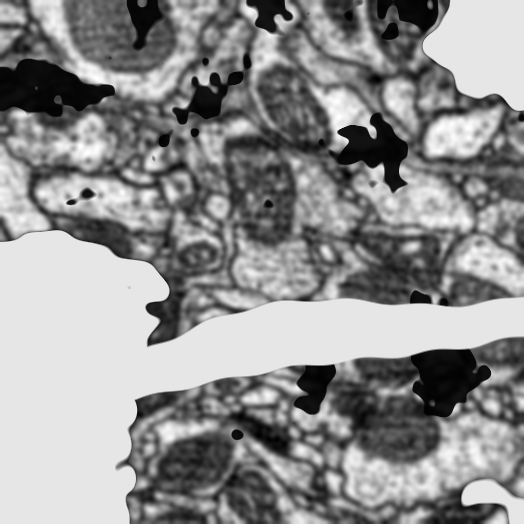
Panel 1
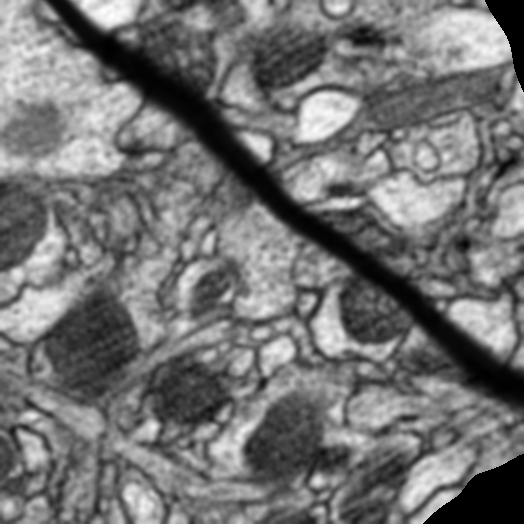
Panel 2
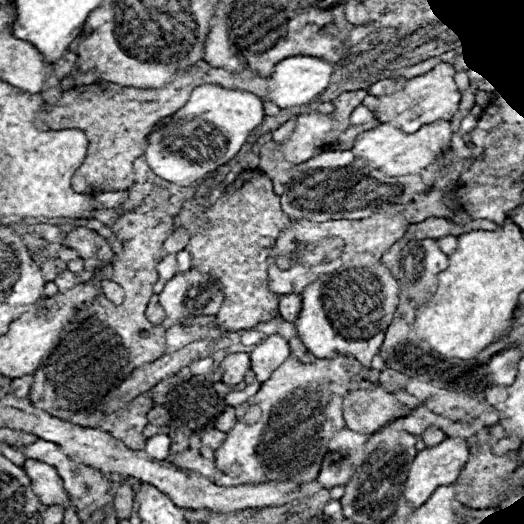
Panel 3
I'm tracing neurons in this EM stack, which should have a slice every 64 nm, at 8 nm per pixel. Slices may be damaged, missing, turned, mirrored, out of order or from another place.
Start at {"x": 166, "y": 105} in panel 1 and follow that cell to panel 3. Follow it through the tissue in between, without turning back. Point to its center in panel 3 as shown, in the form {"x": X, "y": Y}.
{"x": 114, "y": 200}

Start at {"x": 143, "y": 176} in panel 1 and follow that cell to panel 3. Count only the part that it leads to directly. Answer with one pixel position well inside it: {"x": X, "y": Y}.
{"x": 65, "y": 279}

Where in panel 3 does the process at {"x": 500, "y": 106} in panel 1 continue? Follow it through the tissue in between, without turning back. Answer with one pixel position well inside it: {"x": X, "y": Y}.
{"x": 295, "y": 81}

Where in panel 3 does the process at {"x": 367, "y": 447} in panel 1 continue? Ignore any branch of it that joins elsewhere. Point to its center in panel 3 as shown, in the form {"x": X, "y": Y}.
{"x": 479, "y": 295}

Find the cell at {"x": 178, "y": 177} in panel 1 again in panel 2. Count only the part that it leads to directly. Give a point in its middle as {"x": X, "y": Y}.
{"x": 122, "y": 212}

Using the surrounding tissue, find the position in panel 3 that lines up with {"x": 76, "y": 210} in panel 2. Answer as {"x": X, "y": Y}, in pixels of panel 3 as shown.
{"x": 46, "y": 250}

